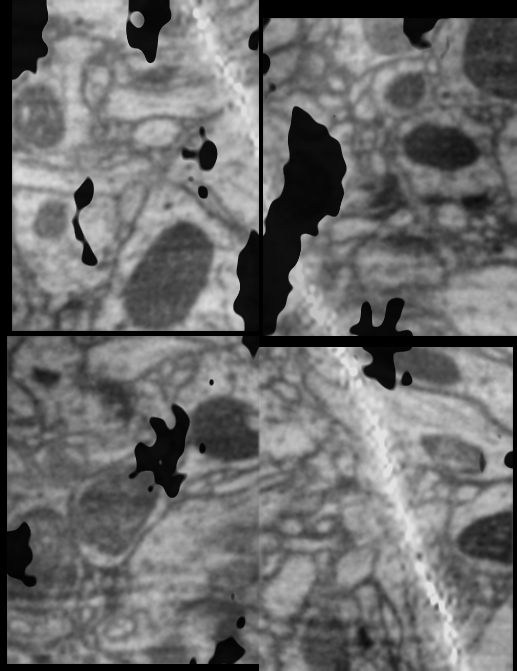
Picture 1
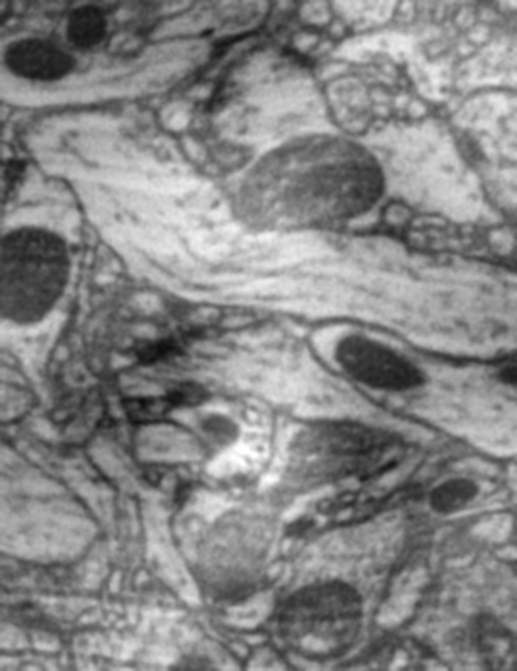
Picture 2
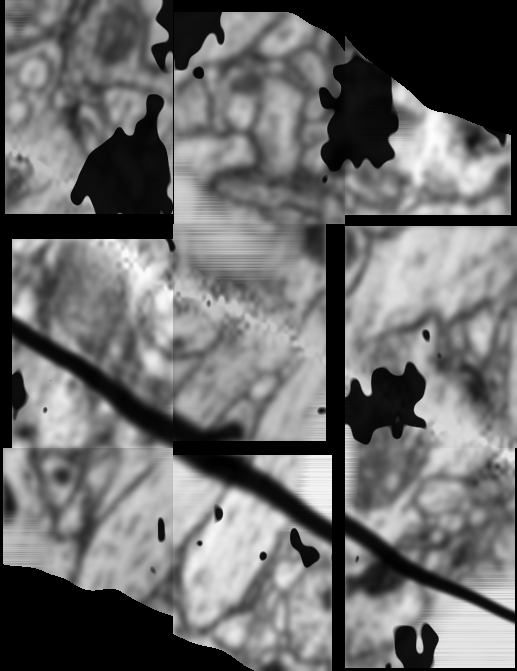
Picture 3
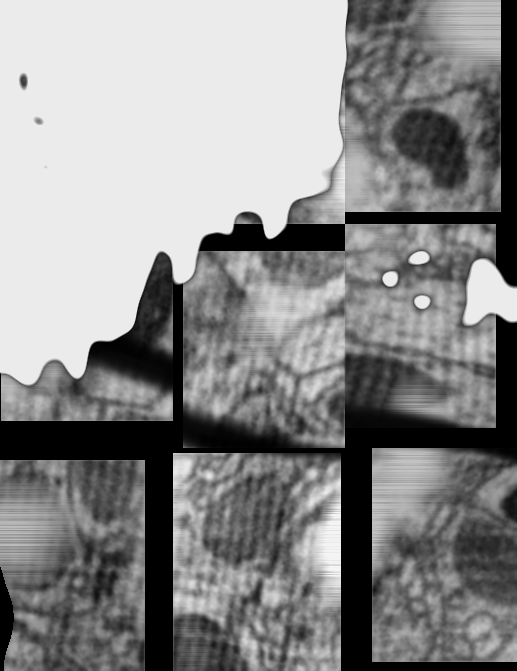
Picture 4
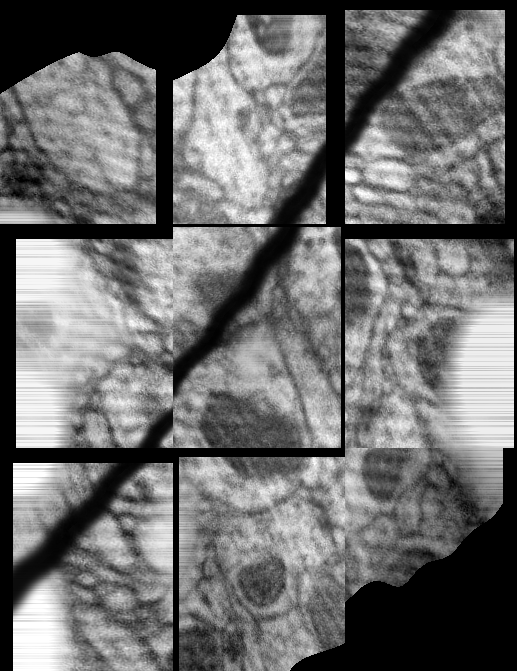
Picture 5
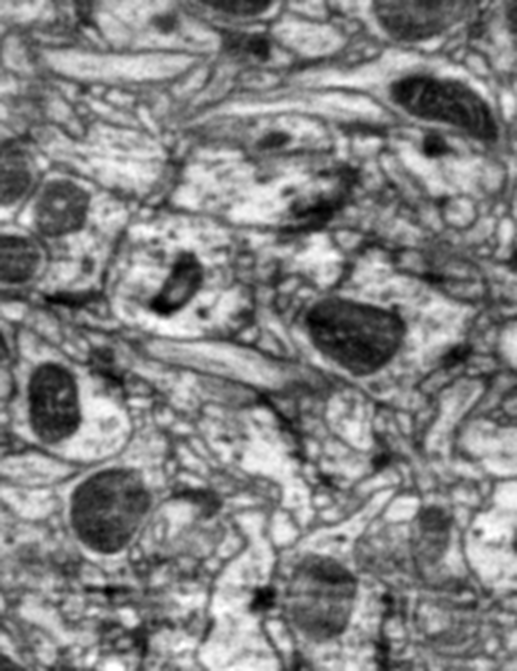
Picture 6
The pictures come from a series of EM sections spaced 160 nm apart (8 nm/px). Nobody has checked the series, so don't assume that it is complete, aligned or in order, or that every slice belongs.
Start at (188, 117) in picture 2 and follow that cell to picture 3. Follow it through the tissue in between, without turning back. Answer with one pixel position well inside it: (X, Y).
(480, 332)

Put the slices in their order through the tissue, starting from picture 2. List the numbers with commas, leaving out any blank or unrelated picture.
2, 3, 4, 1, 5, 6

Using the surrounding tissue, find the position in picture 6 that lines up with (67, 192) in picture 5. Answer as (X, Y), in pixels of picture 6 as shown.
(487, 287)

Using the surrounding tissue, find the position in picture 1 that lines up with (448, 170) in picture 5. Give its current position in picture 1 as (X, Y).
(267, 612)

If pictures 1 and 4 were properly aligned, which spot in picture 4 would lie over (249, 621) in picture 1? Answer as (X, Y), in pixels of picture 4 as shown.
(247, 612)

